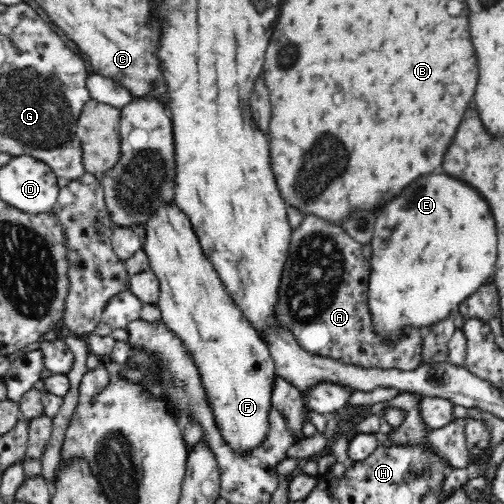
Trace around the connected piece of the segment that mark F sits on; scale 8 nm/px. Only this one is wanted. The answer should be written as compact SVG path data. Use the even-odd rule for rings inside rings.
M176 203L160 205L143 227L146 231L143 249L149 258L149 269L159 280L160 292L156 303L161 320L180 337L192 355L206 389L214 421L220 427L224 441L238 453L259 447L268 434L271 390L278 375L267 344L228 294L215 267L204 254L188 215Z

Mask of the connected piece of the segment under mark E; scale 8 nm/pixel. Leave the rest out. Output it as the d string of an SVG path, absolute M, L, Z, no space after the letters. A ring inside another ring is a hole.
M430 174L416 180L390 204L386 204L376 220L372 238L368 308L373 328L384 341L395 343L404 328L426 332L428 326L448 318L459 304L484 283L492 281L497 261L497 230L490 205L472 186L446 174Z

